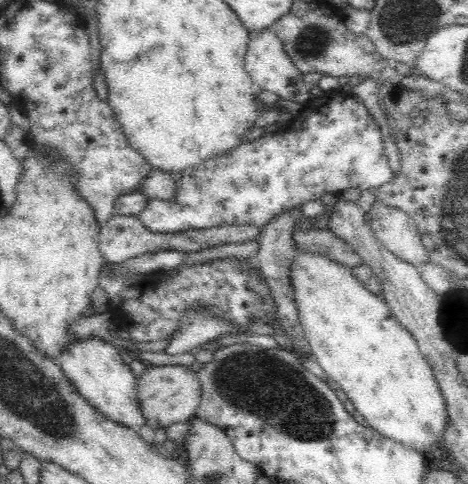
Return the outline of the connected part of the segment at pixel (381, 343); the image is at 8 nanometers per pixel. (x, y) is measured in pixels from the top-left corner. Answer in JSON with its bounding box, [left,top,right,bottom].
[290,249,448,454]

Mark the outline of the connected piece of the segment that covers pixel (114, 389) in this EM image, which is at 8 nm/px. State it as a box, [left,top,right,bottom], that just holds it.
[59,336,146,430]

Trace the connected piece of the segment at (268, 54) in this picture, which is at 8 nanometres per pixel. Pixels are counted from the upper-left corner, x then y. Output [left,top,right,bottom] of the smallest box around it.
[245,27,309,104]

